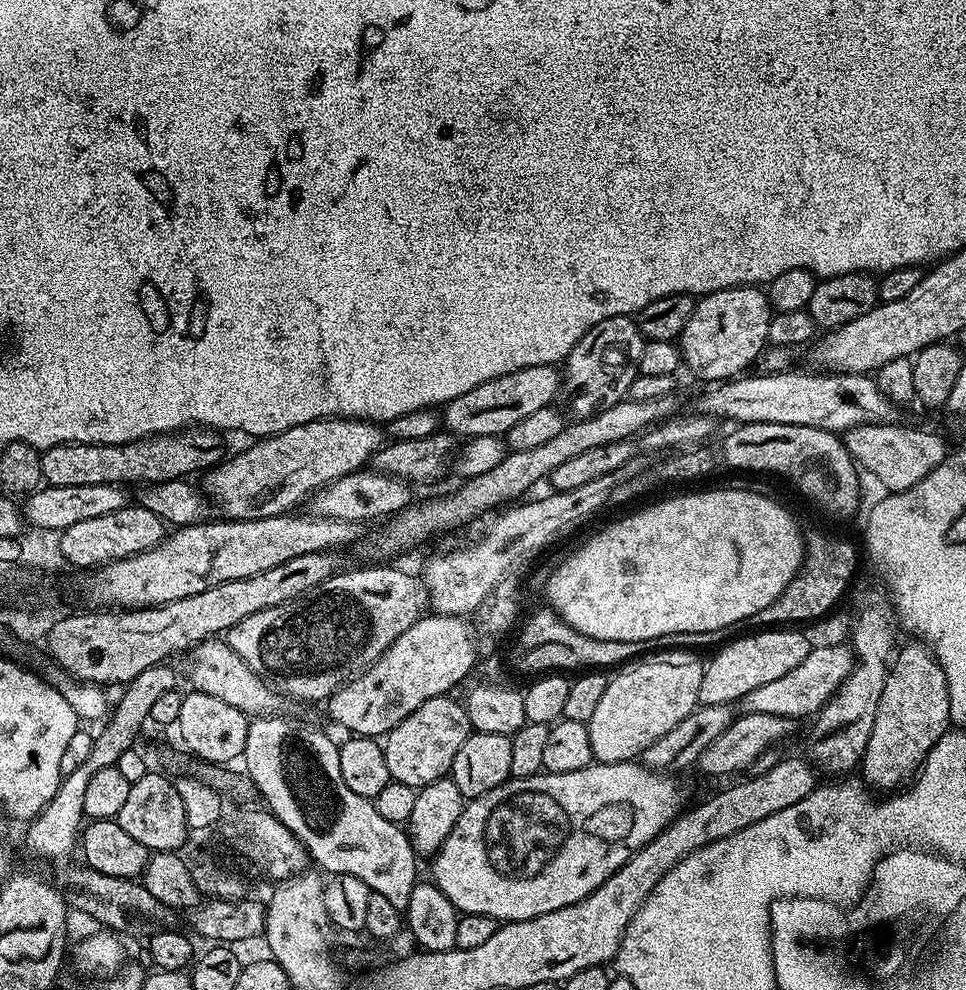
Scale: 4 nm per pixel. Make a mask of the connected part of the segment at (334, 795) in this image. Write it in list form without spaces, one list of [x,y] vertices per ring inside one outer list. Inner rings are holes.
[[[265,715],[249,723],[246,750],[242,757],[242,765],[248,771],[249,778],[256,783],[257,790],[268,803],[265,804],[267,811],[277,816],[300,839],[317,869],[334,876],[350,874],[354,878],[362,878],[362,882],[366,882],[373,893],[390,898],[390,902],[394,902],[398,909],[407,909],[408,899],[418,883],[418,853],[412,847],[412,839],[407,831],[401,825],[382,818],[372,800],[362,798],[362,794],[354,794],[354,790],[346,786],[342,778],[340,744],[337,741],[332,741],[322,729],[312,724],[303,724],[300,720],[291,720],[282,715]]]

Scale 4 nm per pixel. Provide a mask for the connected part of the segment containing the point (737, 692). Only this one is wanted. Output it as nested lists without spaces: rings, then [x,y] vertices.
[[[756,630],[753,636],[740,636],[729,639],[728,643],[717,647],[714,655],[716,657],[710,659],[704,665],[704,673],[702,674],[702,686],[700,687],[700,704],[730,704],[735,705],[740,702],[743,697],[752,690],[763,686],[766,682],[777,681],[782,674],[787,674],[794,666],[799,666],[802,660],[810,654],[814,647],[813,641],[808,641],[806,637],[800,633],[800,630]]]

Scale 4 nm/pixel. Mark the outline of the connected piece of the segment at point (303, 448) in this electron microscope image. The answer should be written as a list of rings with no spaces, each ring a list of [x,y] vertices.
[[[329,418],[327,420],[311,420],[306,422],[302,426],[290,426],[290,430],[282,430],[278,434],[273,436],[266,436],[257,439],[255,442],[249,446],[245,452],[240,452],[237,456],[229,455],[227,458],[220,461],[219,464],[214,468],[209,468],[203,473],[202,479],[204,479],[204,484],[202,483],[202,491],[205,496],[208,497],[209,501],[220,511],[219,515],[221,517],[230,520],[257,520],[258,518],[270,518],[271,516],[282,516],[291,513],[300,503],[307,501],[319,488],[325,488],[330,482],[334,482],[338,478],[342,478],[346,474],[351,472],[361,471],[371,461],[372,455],[378,451],[378,449],[383,448],[386,443],[386,432],[379,423],[370,420],[353,420],[351,418],[336,419]]]

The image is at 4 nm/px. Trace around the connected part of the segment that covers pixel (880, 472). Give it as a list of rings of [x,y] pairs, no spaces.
[[[900,422],[863,424],[854,426],[842,436],[852,459],[878,483],[885,484],[888,492],[901,492],[914,486],[914,482],[922,482],[922,478],[938,467],[950,451],[950,445],[938,433],[927,432],[924,428],[903,428],[902,425]]]

